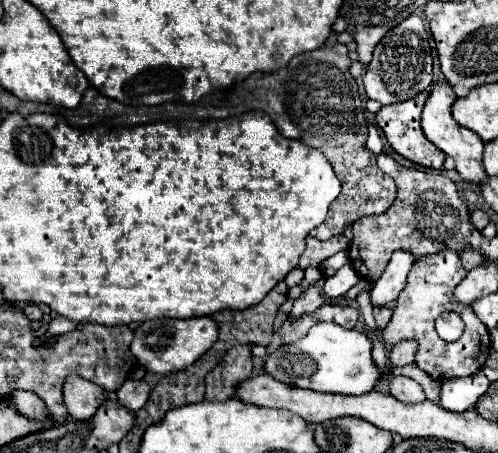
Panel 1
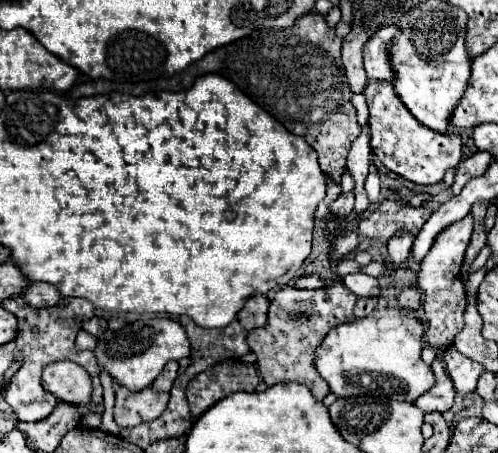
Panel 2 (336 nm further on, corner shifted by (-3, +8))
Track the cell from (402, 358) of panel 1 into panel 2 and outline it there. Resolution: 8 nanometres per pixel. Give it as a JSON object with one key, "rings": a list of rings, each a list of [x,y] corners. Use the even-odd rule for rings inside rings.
{"rings":[[[404,288],[398,296],[398,304],[404,310],[418,310],[420,308],[420,294],[416,288]]]}

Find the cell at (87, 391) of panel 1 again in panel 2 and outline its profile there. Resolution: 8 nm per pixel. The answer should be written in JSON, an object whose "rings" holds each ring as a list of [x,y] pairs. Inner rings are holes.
{"rings":[[[52,362],[44,368],[42,386],[60,402],[86,406],[92,396],[92,378],[74,362]]]}

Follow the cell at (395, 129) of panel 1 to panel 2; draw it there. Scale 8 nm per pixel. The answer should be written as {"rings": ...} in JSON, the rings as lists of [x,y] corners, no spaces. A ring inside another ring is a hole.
{"rings":[[[368,82],[364,96],[370,108],[370,146],[378,160],[392,172],[416,184],[436,184],[444,178],[446,170],[456,168],[462,158],[462,142],[458,132],[438,134],[424,128],[396,96],[390,82]]]}

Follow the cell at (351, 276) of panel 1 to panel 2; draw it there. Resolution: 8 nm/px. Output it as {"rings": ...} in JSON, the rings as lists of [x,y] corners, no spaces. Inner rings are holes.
{"rings":[[[356,272],[356,274],[346,274],[342,278],[342,284],[352,290],[356,296],[380,296],[378,292],[378,280],[364,274],[364,272]]]}

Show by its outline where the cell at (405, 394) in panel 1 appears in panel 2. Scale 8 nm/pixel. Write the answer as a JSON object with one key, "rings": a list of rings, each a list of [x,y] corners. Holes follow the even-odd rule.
{"rings":[[[440,358],[432,362],[432,372],[436,376],[436,384],[428,392],[424,392],[424,396],[416,398],[414,404],[424,412],[446,412],[454,404],[454,396],[456,396],[454,382],[448,376],[444,362]]]}

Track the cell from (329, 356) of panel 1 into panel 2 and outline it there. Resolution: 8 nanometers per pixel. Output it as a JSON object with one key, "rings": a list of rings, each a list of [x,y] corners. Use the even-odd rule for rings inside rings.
{"rings":[[[382,312],[382,316],[370,314],[366,318],[332,328],[332,332],[328,332],[328,336],[322,340],[322,344],[314,352],[314,366],[338,398],[372,394],[372,396],[384,396],[390,400],[414,402],[420,394],[424,394],[434,384],[432,368],[422,362],[420,350],[422,350],[420,316],[416,312]]]}

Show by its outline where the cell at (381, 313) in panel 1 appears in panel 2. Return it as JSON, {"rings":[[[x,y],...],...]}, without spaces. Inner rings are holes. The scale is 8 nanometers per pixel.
{"rings":[[[408,234],[408,236],[394,236],[390,242],[388,242],[388,256],[390,256],[390,262],[394,266],[394,270],[398,270],[408,254],[410,254],[410,248],[412,248],[412,242],[414,238]]]}

